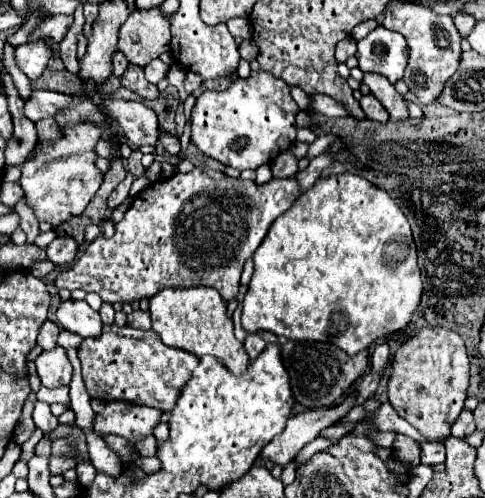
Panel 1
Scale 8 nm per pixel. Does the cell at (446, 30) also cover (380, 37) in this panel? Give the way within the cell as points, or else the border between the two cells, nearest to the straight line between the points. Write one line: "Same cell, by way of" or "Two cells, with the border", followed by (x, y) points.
Two cells, with the border (380, 23), (392, 31), (401, 33), (406, 38), (409, 47), (409, 61), (403, 80)

